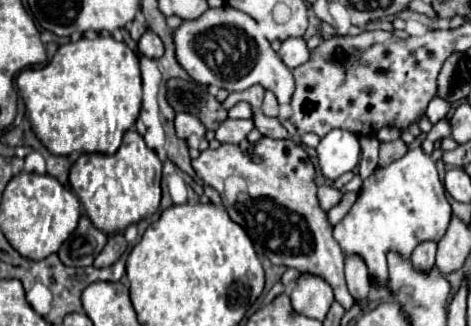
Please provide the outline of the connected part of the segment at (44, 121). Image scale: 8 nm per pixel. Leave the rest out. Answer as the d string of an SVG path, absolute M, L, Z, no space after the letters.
M103 34L93 40L81 38L59 46L53 60L43 68L25 68L17 76L19 94L25 100L29 120L37 138L51 154L69 156L71 152L115 154L123 134L135 124L141 110L141 70L137 54L113 36Z

